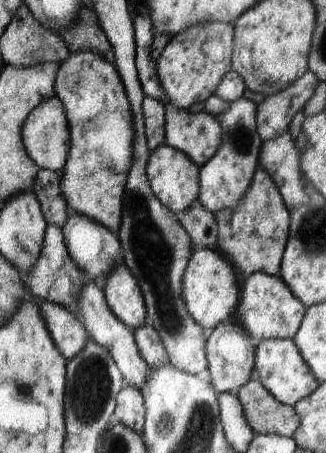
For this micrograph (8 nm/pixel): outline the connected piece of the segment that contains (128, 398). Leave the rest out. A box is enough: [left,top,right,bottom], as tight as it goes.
[112,384,145,435]

